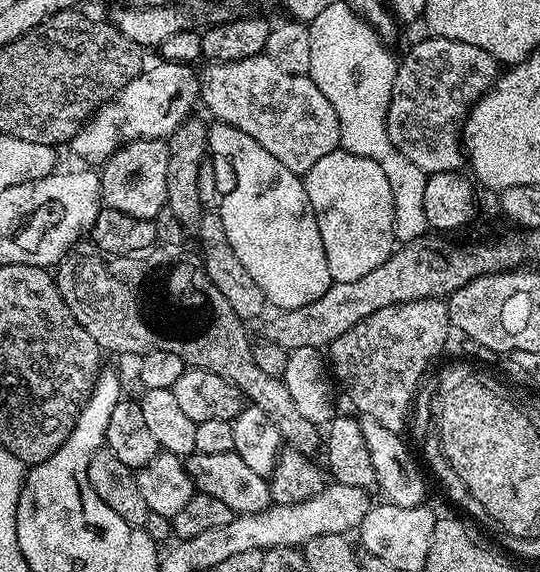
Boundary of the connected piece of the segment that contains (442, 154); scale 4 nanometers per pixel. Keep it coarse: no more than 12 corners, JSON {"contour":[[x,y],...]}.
{"contour":[[425,35],[400,58],[391,143],[458,172],[470,109],[499,76],[471,43]]}

